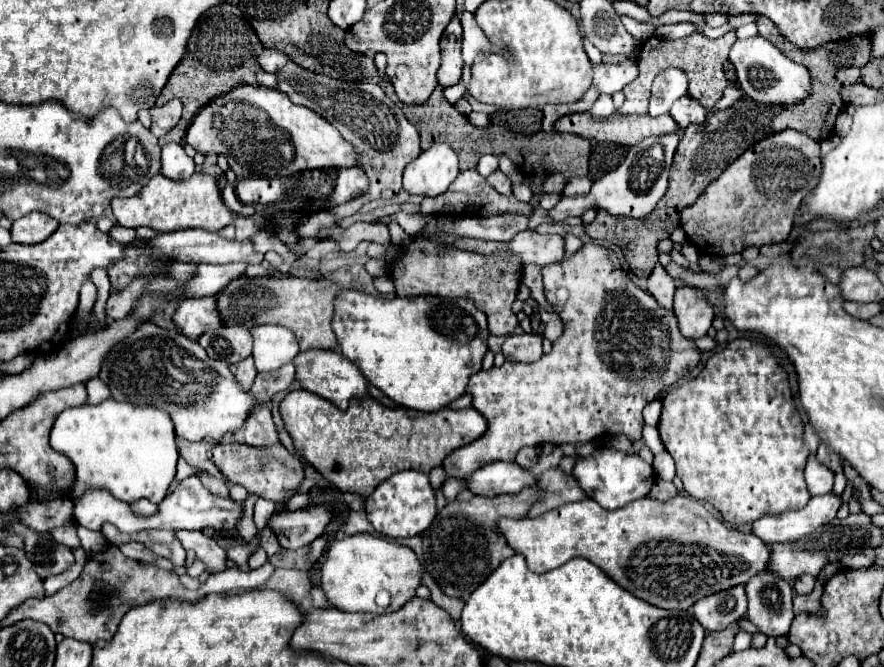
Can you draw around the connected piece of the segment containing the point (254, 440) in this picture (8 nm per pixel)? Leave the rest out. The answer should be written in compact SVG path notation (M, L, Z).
M267 405L257 407L249 415L245 425L233 433L233 439L237 443L251 445L251 447L267 447L271 443L277 443L279 441L279 433L277 433L277 427L273 423L271 409Z

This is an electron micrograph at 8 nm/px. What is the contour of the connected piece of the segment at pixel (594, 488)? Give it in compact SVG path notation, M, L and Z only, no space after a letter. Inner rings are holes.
M607 447L597 449L593 457L579 457L573 467L573 477L579 481L581 489L605 509L619 509L635 499L647 497L655 483L653 467L639 455L627 455L623 451Z

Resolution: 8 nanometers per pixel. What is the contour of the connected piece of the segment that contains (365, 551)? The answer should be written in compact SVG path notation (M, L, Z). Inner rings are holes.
M359 533L343 539L335 539L321 563L321 587L335 609L347 613L391 613L415 595L421 583L421 563L413 549L391 543L369 533ZM387 591L391 601L387 607L377 605L377 593Z

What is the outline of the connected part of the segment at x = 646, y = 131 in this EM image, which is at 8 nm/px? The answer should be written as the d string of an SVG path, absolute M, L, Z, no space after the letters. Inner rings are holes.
M573 113L573 115L561 117L555 123L555 129L561 131L561 133L577 133L577 135L587 137L587 139L597 139L597 141L607 141L607 143L619 143L619 145L637 145L645 137L671 135L673 131L677 131L677 133L681 131L679 125L675 123L675 119L671 115L651 117L651 115L619 115L619 113L613 113L609 117L593 117L589 113Z

